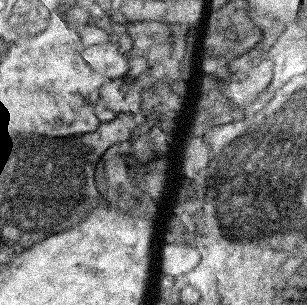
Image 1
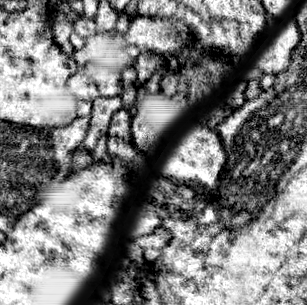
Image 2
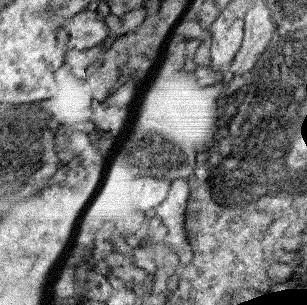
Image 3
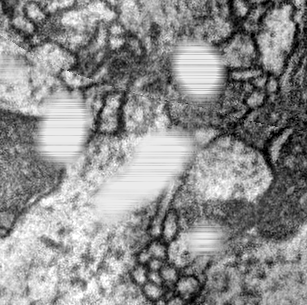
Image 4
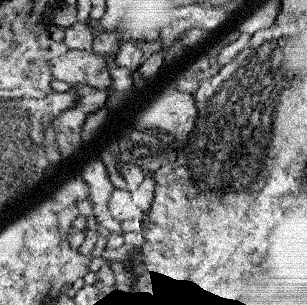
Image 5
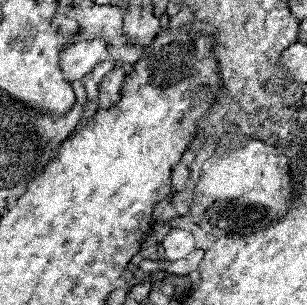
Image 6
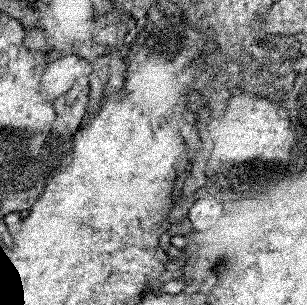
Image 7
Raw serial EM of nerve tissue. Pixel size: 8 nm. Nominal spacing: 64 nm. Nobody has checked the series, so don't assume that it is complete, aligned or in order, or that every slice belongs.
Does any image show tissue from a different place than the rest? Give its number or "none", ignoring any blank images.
none

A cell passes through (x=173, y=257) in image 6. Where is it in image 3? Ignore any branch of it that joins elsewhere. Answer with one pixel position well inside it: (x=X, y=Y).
(x=149, y=191)

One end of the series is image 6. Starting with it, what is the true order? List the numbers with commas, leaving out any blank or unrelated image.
6, 7, 4, 2, 5, 1, 3

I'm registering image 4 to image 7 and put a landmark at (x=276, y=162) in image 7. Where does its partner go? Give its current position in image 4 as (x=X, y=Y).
(x=259, y=206)

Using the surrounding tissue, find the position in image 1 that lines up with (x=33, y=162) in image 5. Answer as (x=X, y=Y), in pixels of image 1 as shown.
(x=82, y=190)

